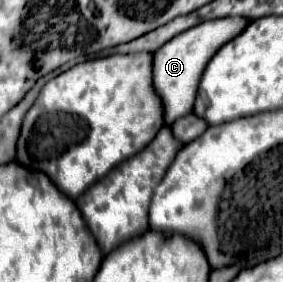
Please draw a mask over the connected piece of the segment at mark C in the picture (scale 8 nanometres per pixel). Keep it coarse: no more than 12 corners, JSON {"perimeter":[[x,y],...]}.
{"perimeter":[[247,19],[205,21],[153,53],[165,125],[191,113],[205,65]]}

